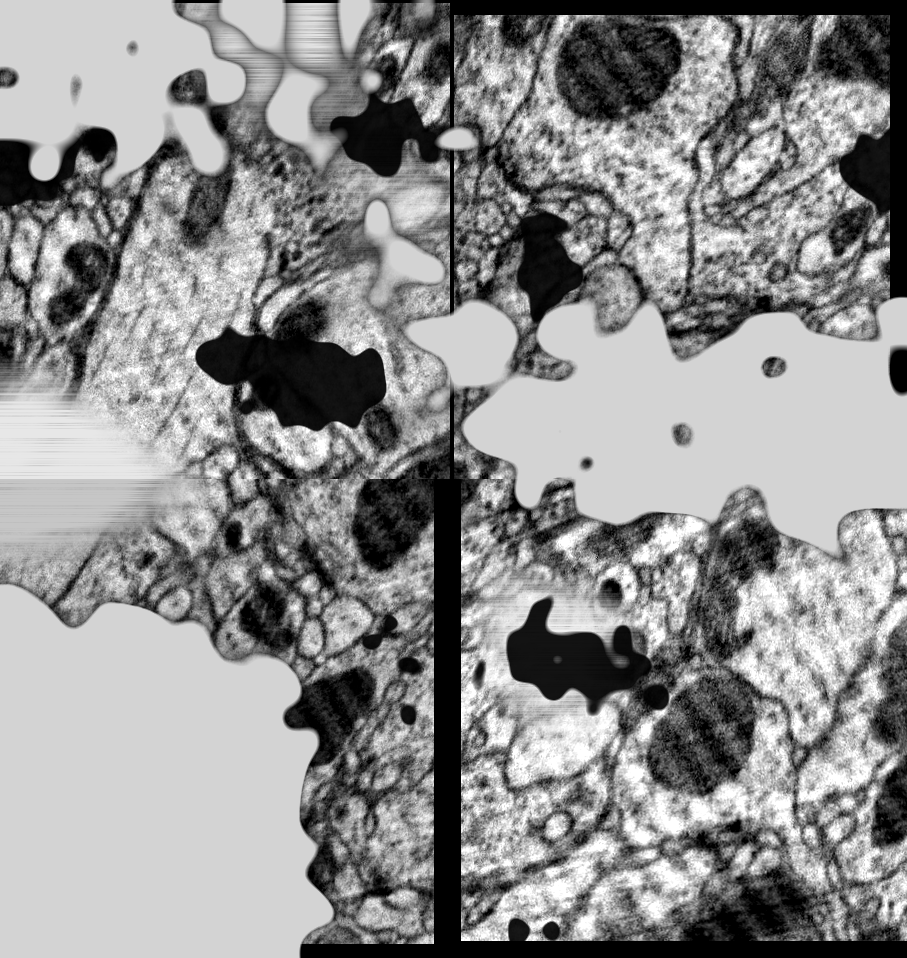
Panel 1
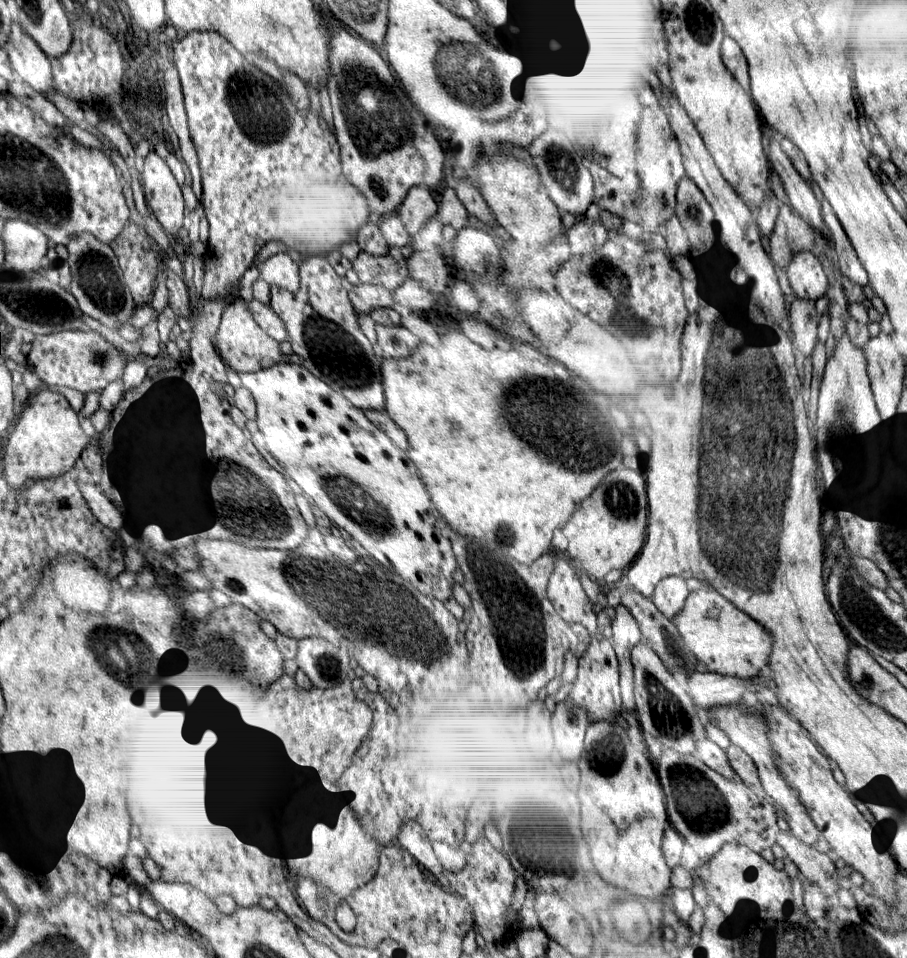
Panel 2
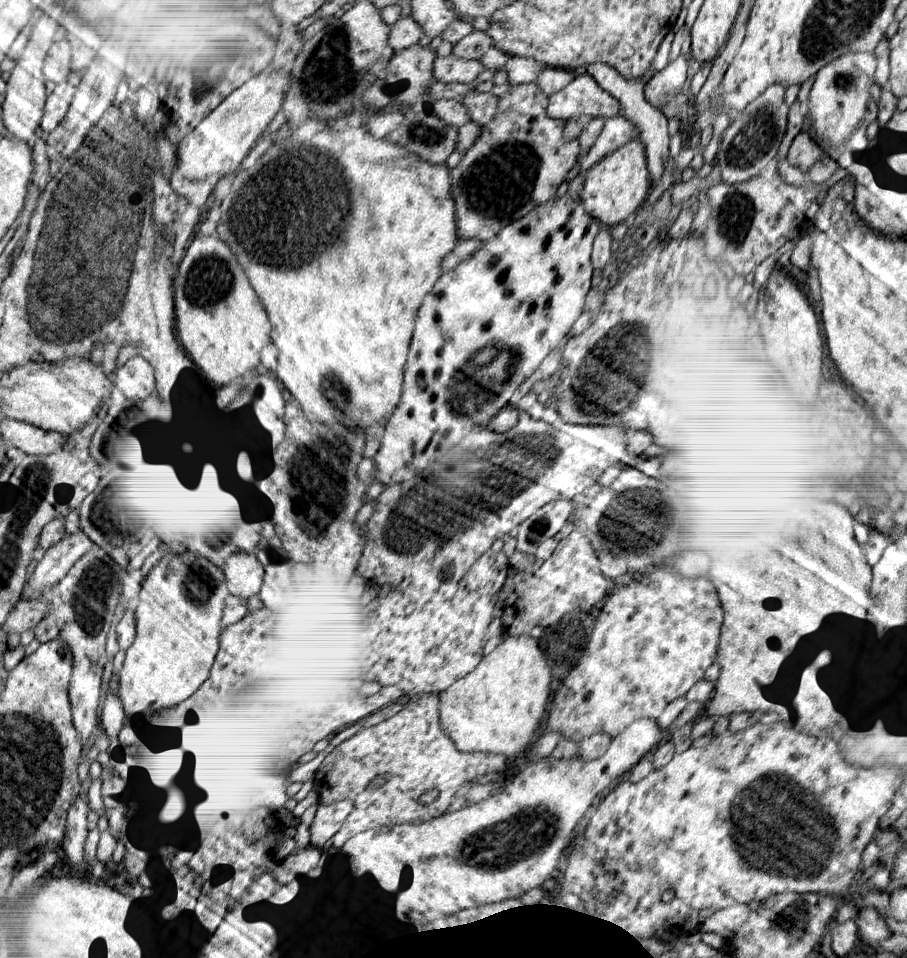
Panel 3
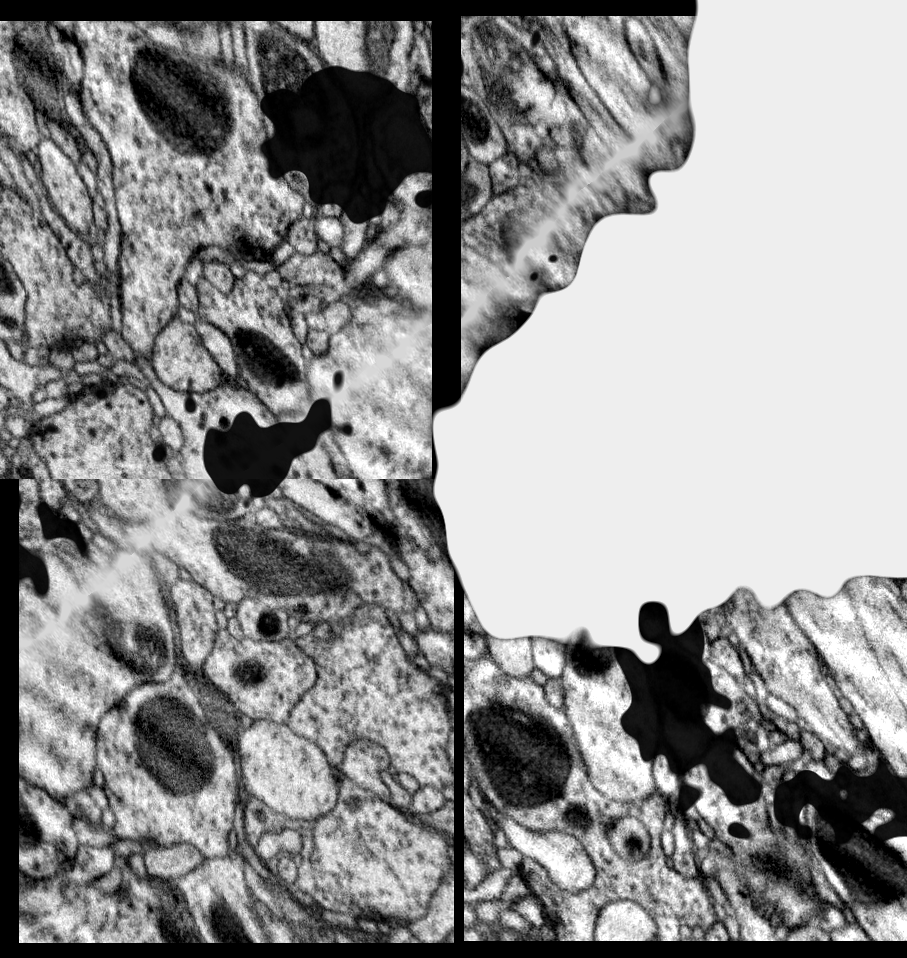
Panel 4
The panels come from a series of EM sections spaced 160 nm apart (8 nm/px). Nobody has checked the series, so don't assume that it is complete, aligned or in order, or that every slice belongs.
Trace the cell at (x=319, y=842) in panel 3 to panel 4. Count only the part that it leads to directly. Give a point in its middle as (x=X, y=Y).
(x=447, y=916)

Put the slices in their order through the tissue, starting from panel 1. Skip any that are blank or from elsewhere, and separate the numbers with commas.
1, 4, 2, 3

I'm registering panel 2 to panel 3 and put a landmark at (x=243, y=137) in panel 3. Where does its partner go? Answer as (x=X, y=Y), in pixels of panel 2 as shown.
(x=596, y=375)

